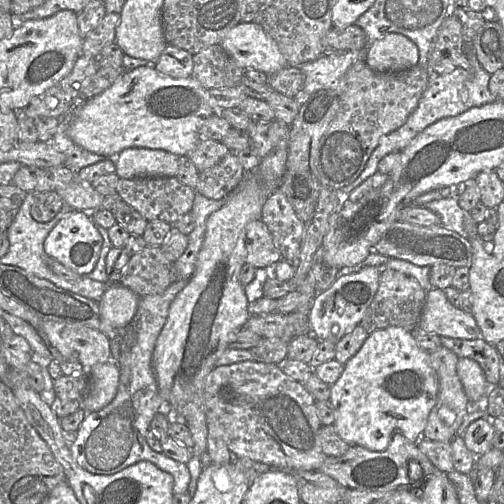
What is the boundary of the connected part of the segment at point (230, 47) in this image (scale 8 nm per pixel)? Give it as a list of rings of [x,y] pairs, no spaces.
[[[254,21],[239,22],[220,44],[243,69],[253,68],[269,75],[288,66],[276,41]]]

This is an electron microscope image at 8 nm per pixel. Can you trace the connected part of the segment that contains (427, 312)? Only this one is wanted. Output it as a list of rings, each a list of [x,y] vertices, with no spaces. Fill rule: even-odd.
[[[436,287],[427,292],[417,329],[441,337],[466,340],[482,338],[481,330],[472,314],[454,307],[445,292]]]

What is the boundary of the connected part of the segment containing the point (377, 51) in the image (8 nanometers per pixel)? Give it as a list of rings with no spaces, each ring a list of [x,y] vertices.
[[[390,33],[365,51],[366,64],[377,72],[399,72],[418,65],[417,45],[402,34]]]

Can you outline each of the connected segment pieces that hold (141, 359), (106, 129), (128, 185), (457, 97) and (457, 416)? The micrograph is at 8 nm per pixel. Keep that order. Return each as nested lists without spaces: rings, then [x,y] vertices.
[[[175,280],[161,294],[141,296],[131,325],[118,330],[121,338],[121,355],[115,363],[120,372],[124,366],[129,367],[129,384],[119,383],[115,398],[107,406],[99,411],[87,412],[75,433],[65,432],[74,461],[88,472],[111,475],[139,461],[149,461],[173,476],[174,495],[187,492],[191,478],[188,466],[167,457],[162,452],[152,450],[146,442],[146,433],[156,413],[161,412],[167,416],[172,414],[159,393],[152,367],[152,356],[157,339],[166,323],[170,305],[186,287],[188,280]]]
[[[139,66],[132,70],[123,72],[120,77],[103,92],[94,96],[93,98],[85,101],[84,103],[78,103],[78,97],[74,101],[70,108],[73,108],[73,120],[68,129],[68,135],[71,140],[79,147],[109,157],[117,155],[126,148],[138,147],[138,148],[149,148],[149,149],[160,149],[173,153],[177,156],[186,156],[198,145],[200,142],[199,131],[205,120],[213,115],[215,112],[209,105],[209,90],[204,88],[201,83],[194,77],[190,76],[187,78],[173,78],[164,74],[159,73],[154,66]]]
[[[176,177],[120,178],[116,192],[147,221],[160,220],[169,224],[191,211],[196,193],[195,189],[180,183]]]
[[[473,47],[467,48],[465,54],[470,63],[469,71],[458,68],[448,74],[436,74],[429,68],[428,86],[416,109],[401,127],[380,138],[378,146],[373,150],[359,177],[351,184],[341,188],[344,193],[349,195],[366,179],[378,172],[378,163],[383,157],[392,152],[401,152],[420,132],[431,124],[442,118],[459,115],[472,107],[496,101],[489,89],[491,74],[482,67]]]
[[[441,347],[430,352],[430,363],[438,380],[438,395],[436,404],[432,408],[422,437],[441,442],[451,442],[457,434],[464,417],[470,410],[470,402],[464,392],[463,385],[457,374],[457,362],[459,357],[448,348]]]

